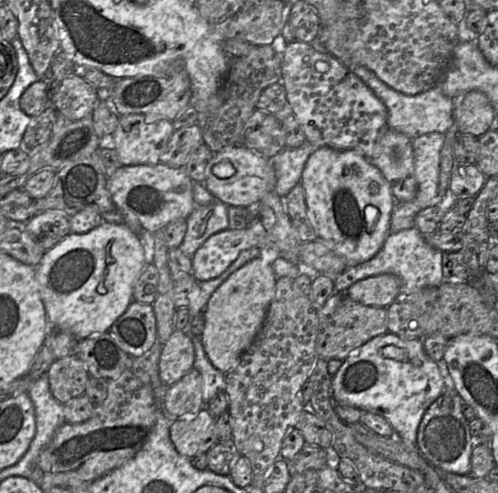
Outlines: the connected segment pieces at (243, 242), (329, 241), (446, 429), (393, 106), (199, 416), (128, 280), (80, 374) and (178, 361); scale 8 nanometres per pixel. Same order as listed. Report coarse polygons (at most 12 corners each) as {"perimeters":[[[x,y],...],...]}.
{"perimeters":[[[258,217],[249,228],[210,236],[192,257],[197,281],[219,277],[258,248],[272,262],[284,254]],[[319,147],[300,183],[318,240],[349,266],[380,251],[396,201],[353,149]],[[445,361],[444,392],[419,424],[417,447],[437,469],[469,475],[476,440]],[[365,66],[347,67],[384,103],[390,129],[445,134],[453,98],[439,83],[406,95]],[[204,406],[171,423],[170,439],[189,458],[218,444],[216,418]],[[103,222],[35,267],[51,327],[109,332],[146,264],[139,236]],[[76,355],[47,371],[61,404],[85,394],[90,375]],[[175,330],[163,345],[159,376],[171,387],[194,368],[189,336]]]}

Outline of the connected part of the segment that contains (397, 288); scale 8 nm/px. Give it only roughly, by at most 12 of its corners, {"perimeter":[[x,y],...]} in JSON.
{"perimeter":[[385,273],[351,285],[346,295],[365,306],[387,308],[401,279]]}

